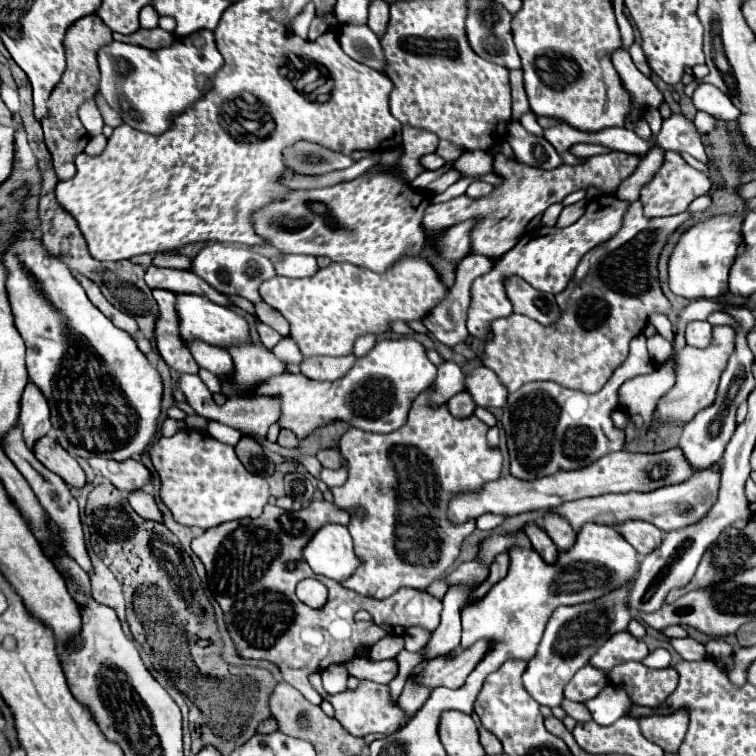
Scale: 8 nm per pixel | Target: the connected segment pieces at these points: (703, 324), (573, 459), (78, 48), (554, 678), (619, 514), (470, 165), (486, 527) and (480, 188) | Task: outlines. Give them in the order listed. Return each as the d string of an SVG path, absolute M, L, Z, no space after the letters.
M692 321L686 325L686 343L692 347L708 347L712 341L712 325L708 321Z
M638 335L630 341L626 361L614 371L608 383L592 395L566 389L552 381L526 383L508 395L502 427L508 439L510 471L518 479L536 479L552 475L558 469L582 469L606 453L624 447L624 431L612 423L612 409L618 407L618 389L624 381L654 371L654 363L646 351L646 337Z
M86 15L82 19L78 19L70 31L66 33L64 39L64 49L66 49L66 59L68 59L68 67L58 83L58 87L54 87L50 99L48 99L48 107L50 107L50 117L42 121L42 129L44 129L44 141L46 147L52 155L54 161L54 171L58 175L60 181L66 181L70 177L74 177L76 167L74 167L74 159L76 155L80 155L88 143L88 131L82 127L80 119L78 119L78 107L90 99L96 93L98 81L100 81L100 71L98 71L98 63L96 63L96 51L102 45L112 43L112 31L110 27L106 27L102 23L102 19L98 15Z
M626 583L626 587L620 587L618 591L610 591L610 595L602 595L602 599L594 599L594 603L580 603L574 607L558 607L554 615L548 621L548 627L544 631L542 643L538 645L538 651L534 659L530 659L528 669L524 671L524 687L530 691L530 695L540 703L548 707L560 705L564 699L564 687L572 679L572 675L588 663L588 659L596 653L596 649L602 647L614 633L626 631L628 623L632 621L632 611L626 605L626 595L630 593L632 583Z
M706 469L700 473L694 473L690 479L662 487L658 491L650 491L644 495L628 493L628 495L600 495L600 497L588 497L588 499L578 499L564 503L556 509L550 509L570 521L574 529L580 529L584 523L600 523L600 525L618 525L628 519L640 519L656 525L662 531L674 531L688 527L692 523L698 523L714 505L714 499L718 495L720 487L720 469Z
M466 151L452 165L462 173L462 177L480 177L492 171L492 155L488 151Z
M482 515L476 521L476 527L482 529L482 531L492 531L492 529L496 529L502 523L504 523L504 517L500 517L500 515Z
M474 181L470 187L468 187L468 195L470 197L484 197L492 191L492 185L490 183L484 183L484 181Z

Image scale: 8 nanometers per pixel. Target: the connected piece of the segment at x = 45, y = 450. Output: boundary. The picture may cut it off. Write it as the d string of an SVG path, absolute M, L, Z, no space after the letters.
M42 437L36 443L34 455L38 461L44 463L44 467L48 467L52 473L60 475L66 481L66 485L84 487L86 475L84 475L82 467L52 437Z

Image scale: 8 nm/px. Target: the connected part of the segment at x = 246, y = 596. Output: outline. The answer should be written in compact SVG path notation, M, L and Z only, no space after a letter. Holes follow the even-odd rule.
M312 501L300 511L282 511L266 505L264 513L256 519L238 519L222 523L204 531L192 541L192 551L206 567L208 587L220 605L226 629L234 641L236 653L242 659L258 659L274 663L284 681L296 687L310 703L320 705L322 697L310 687L308 675L320 673L332 663L346 663L356 657L356 647L362 645L362 625L354 621L354 613L366 609L376 627L390 633L394 627L408 629L422 625L434 631L440 623L442 603L416 589L398 589L392 597L370 599L358 595L326 579L314 575L302 559L302 549L312 533L324 523L348 525L350 515L330 501ZM302 579L318 579L328 589L328 601L322 609L310 609L298 601L294 589Z

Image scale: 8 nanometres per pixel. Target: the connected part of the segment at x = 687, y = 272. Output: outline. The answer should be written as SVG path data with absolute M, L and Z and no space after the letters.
M714 215L692 225L688 231L682 233L668 259L668 283L674 295L692 301L692 299L718 299L728 293L728 271L736 259L738 245L742 243L742 219L744 219L742 215Z

